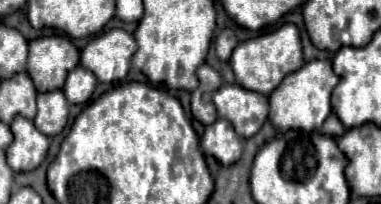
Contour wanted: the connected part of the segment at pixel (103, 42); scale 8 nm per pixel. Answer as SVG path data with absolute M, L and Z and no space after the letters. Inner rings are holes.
M114 28L92 38L80 54L80 64L92 70L98 82L120 82L130 68L136 40L126 30Z

